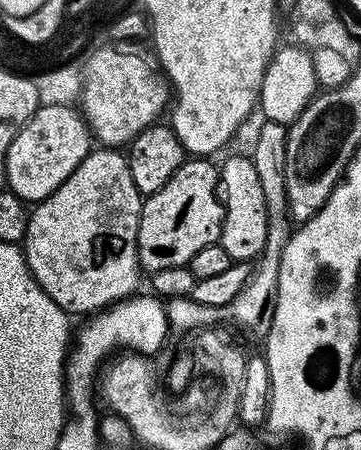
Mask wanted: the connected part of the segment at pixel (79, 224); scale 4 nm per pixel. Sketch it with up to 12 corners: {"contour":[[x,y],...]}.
{"contour":[[93,149],[31,208],[24,260],[69,316],[137,294],[142,196]]}

